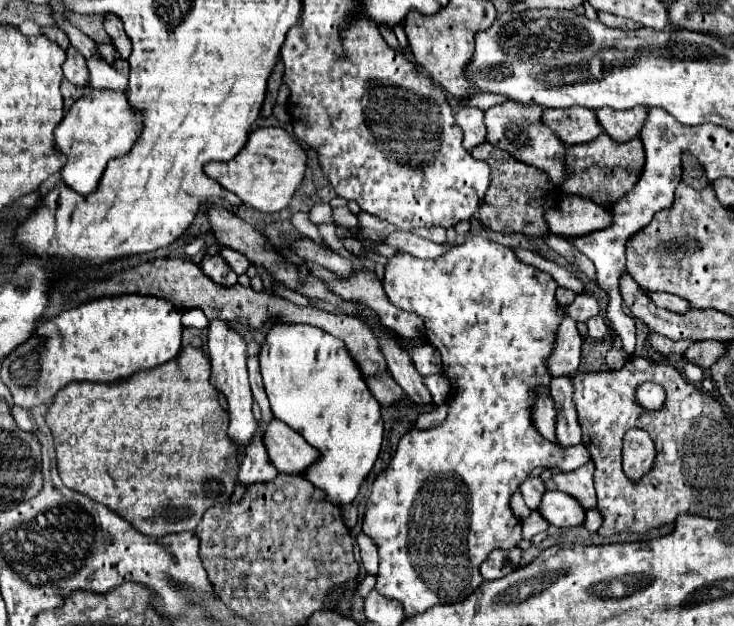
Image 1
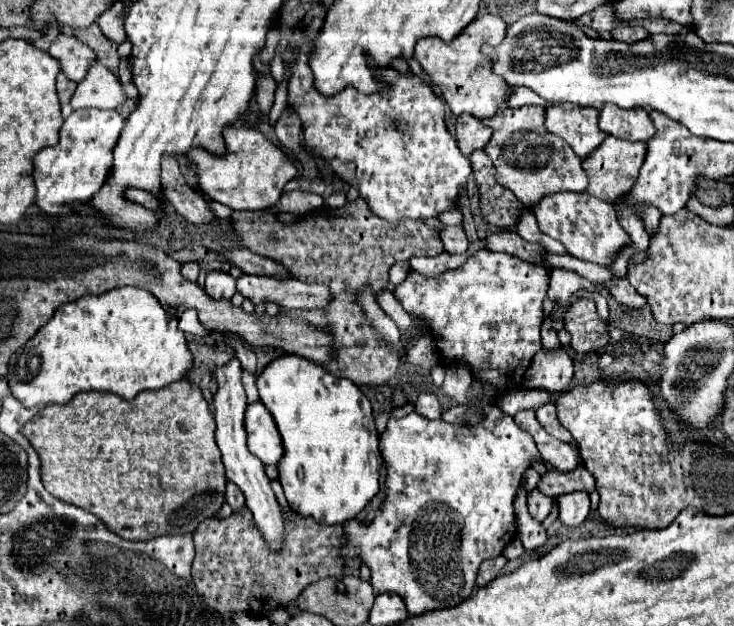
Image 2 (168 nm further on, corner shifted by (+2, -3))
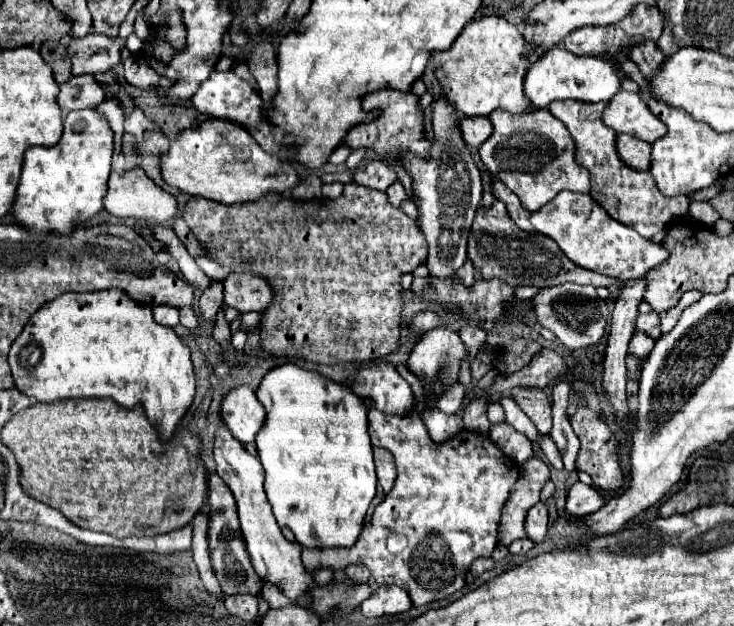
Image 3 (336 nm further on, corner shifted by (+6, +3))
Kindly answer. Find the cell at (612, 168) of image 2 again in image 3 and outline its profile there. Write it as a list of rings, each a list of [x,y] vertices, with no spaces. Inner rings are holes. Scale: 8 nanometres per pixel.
[[[617,134],[617,152],[621,160],[631,168],[649,170],[651,166],[651,146],[635,136]]]

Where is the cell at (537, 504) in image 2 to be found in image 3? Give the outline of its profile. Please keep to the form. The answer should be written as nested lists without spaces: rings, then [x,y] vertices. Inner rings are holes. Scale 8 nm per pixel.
[[[539,502],[539,504],[535,504],[535,506],[527,512],[527,520],[525,520],[527,538],[533,540],[535,544],[541,544],[543,538],[547,536],[547,524],[549,524],[547,508],[545,508],[543,502]]]

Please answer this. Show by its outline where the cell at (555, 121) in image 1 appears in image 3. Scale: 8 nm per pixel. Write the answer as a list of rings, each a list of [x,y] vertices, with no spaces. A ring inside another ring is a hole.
[[[559,100],[549,104],[547,108],[557,120],[565,124],[569,134],[573,136],[577,144],[577,162],[583,168],[587,168],[591,174],[589,194],[593,196],[593,200],[601,208],[605,208],[613,220],[629,228],[635,228],[645,238],[653,238],[657,232],[661,232],[667,226],[667,222],[671,222],[673,218],[683,218],[687,214],[687,206],[689,206],[687,196],[677,196],[677,198],[663,196],[653,176],[649,176],[649,172],[639,172],[623,164],[615,148],[617,132],[605,126],[601,120],[605,106],[607,102],[589,104],[589,102],[577,102],[577,100]]]

